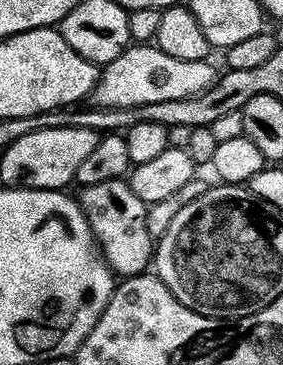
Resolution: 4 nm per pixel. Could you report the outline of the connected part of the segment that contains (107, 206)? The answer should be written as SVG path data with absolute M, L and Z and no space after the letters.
M122 179L92 183L85 186L81 192L82 213L88 219L90 229L94 232L94 240L98 242L106 264L122 279L147 272L151 268L156 248L155 238L148 235L147 202L139 199Z

